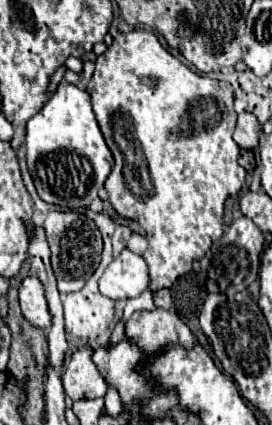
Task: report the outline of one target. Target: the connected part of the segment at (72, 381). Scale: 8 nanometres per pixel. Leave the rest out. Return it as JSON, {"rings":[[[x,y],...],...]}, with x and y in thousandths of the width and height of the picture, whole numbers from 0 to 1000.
{"rings":[[[305,816],[246,835],[224,896],[239,911],[239,929],[261,934],[268,944],[290,944],[313,934],[357,939],[357,934],[379,934],[393,920],[386,887],[364,878],[357,859],[342,854],[335,816]]]}

